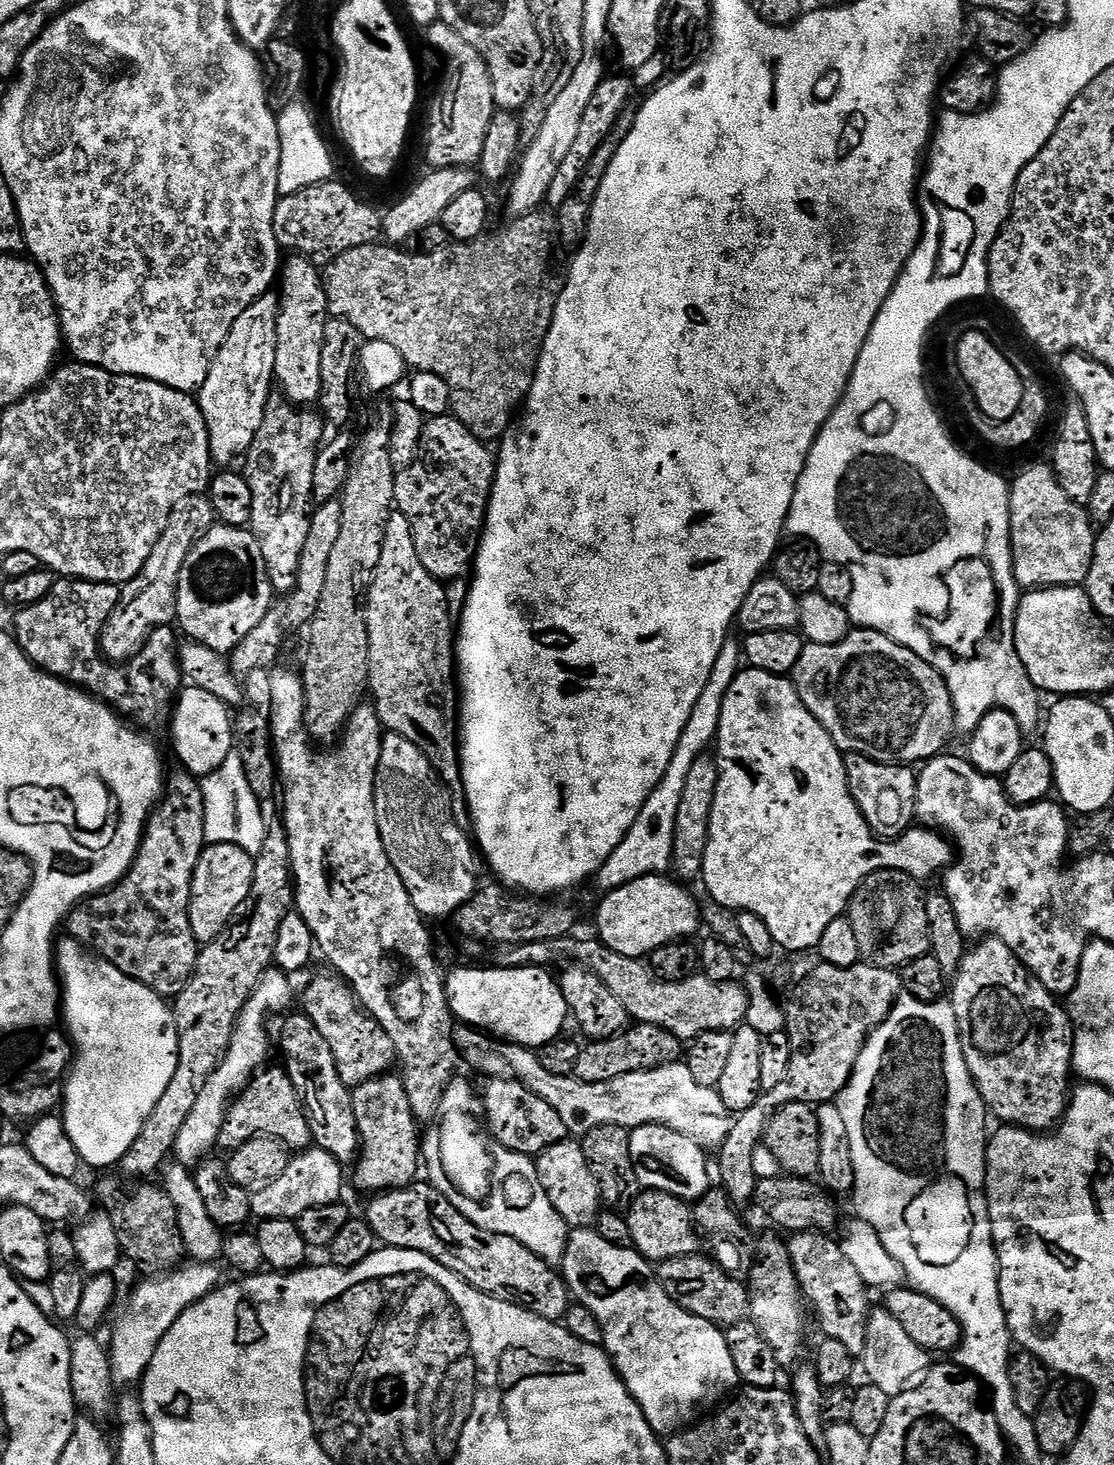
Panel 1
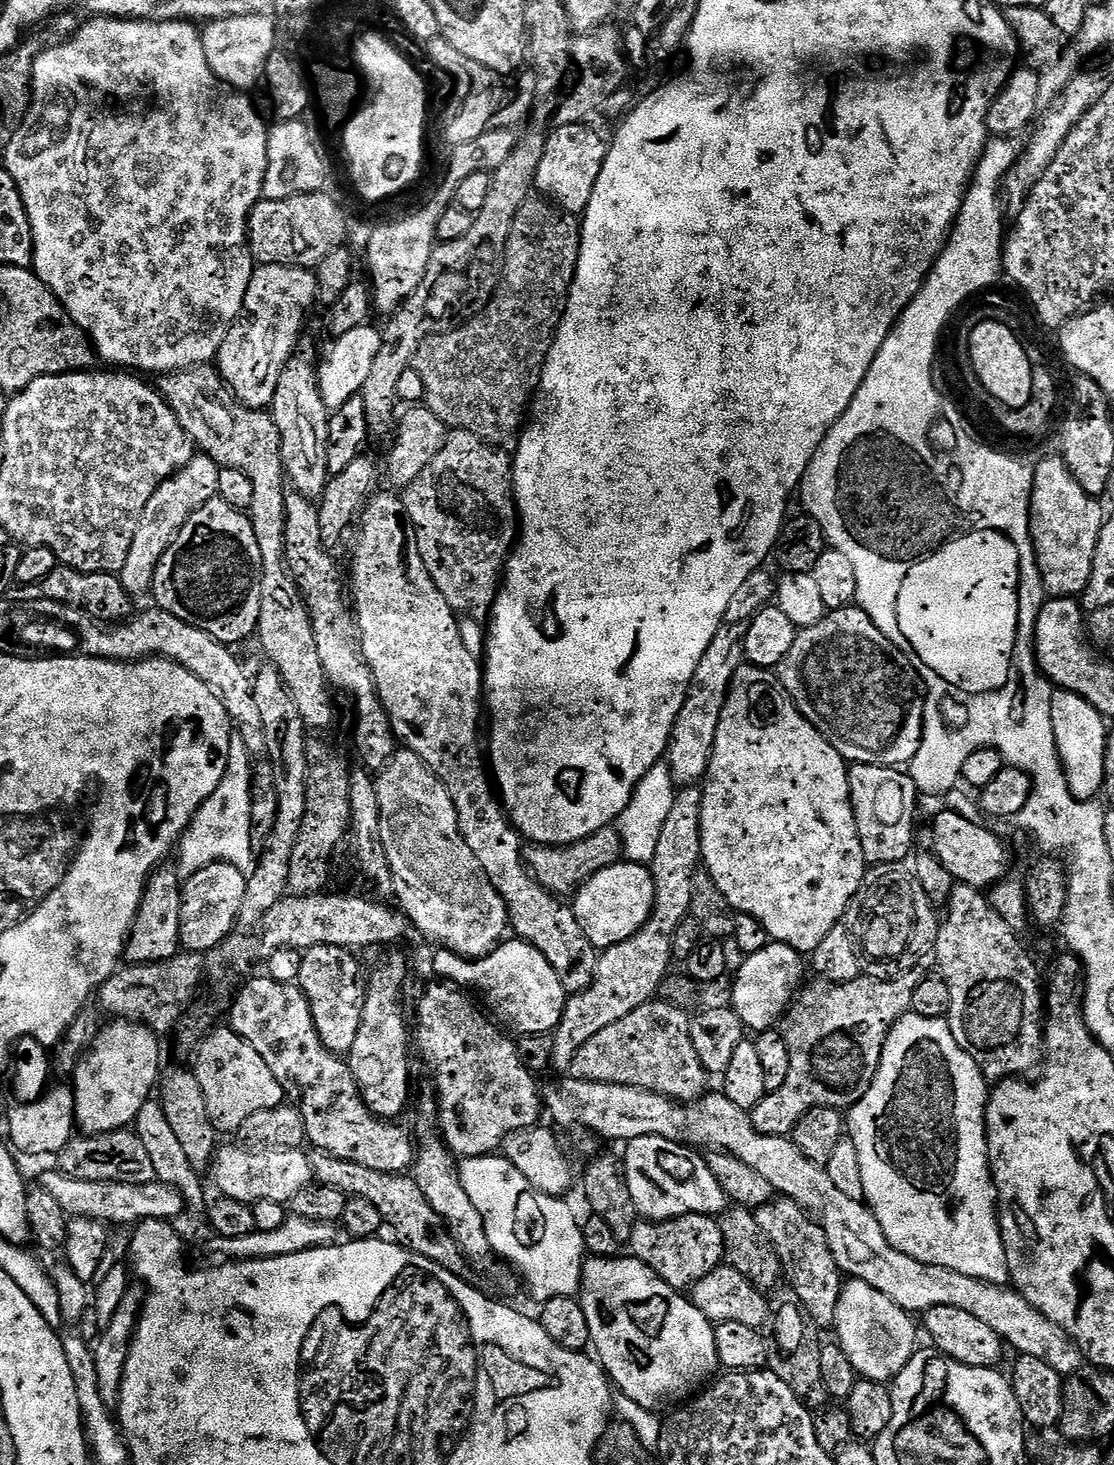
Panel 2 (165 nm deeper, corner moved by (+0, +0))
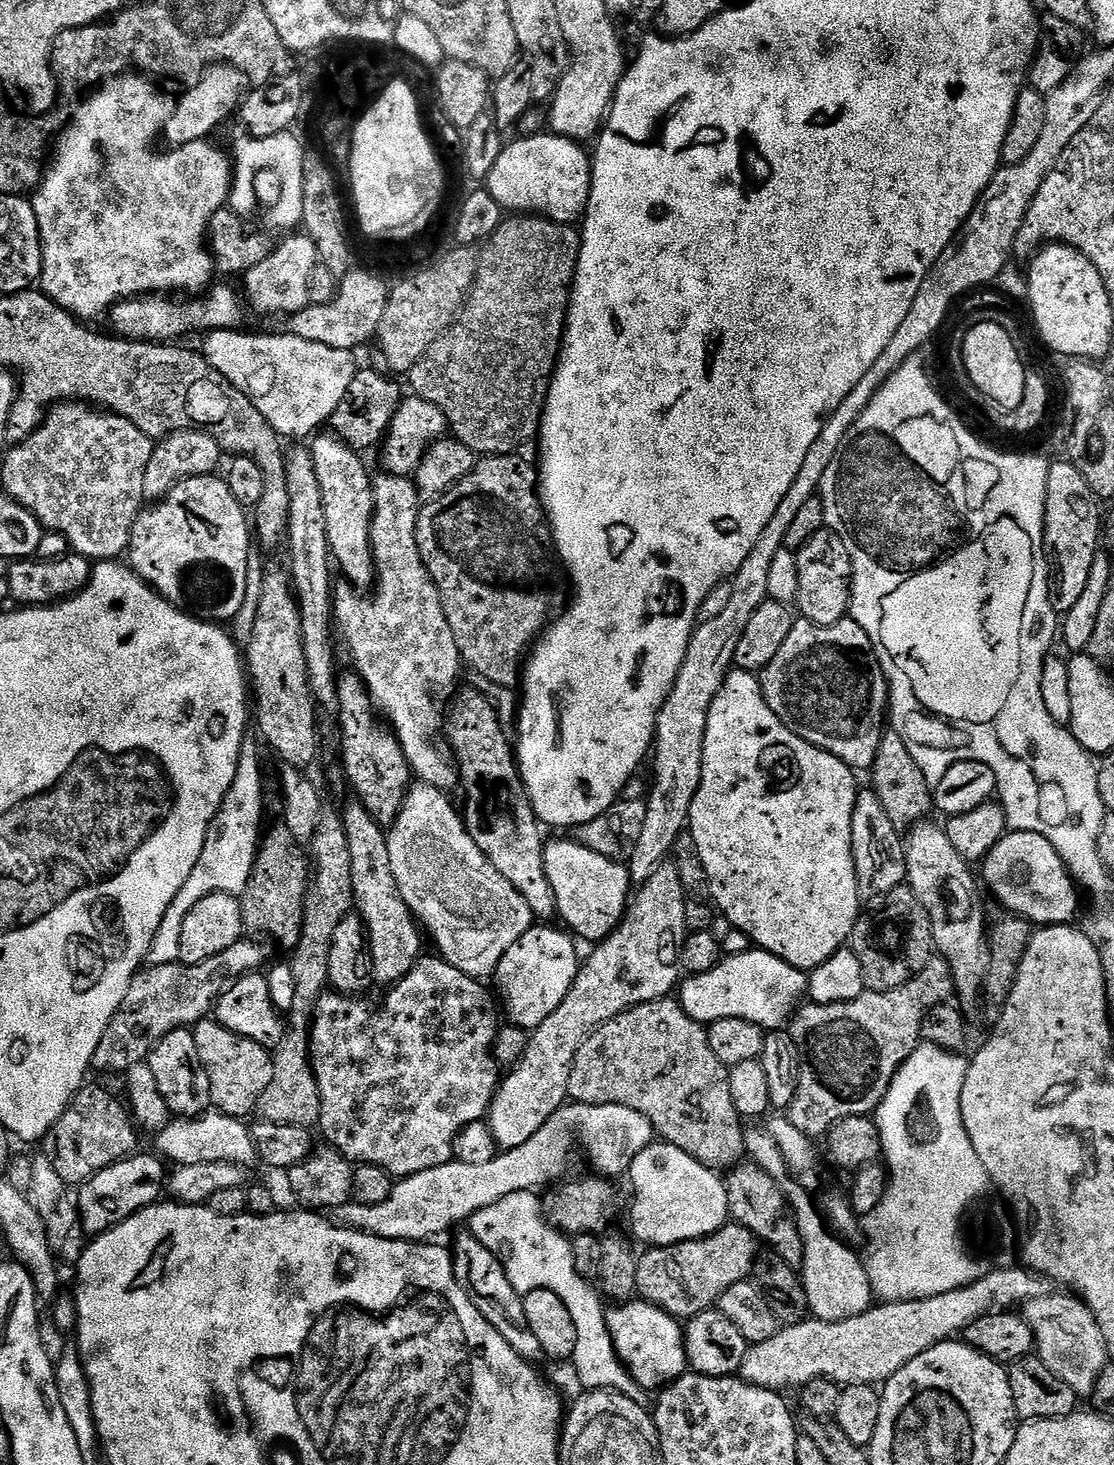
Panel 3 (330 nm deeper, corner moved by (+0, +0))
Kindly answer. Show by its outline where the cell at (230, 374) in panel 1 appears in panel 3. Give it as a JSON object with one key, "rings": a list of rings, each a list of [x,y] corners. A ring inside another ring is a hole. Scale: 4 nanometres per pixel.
{"rings":[[[307,234],[292,236],[289,240],[277,243],[272,252],[258,266],[254,266],[242,277],[243,295],[249,309],[261,312],[264,316],[284,316],[291,318],[295,312],[307,308],[310,298],[310,276],[317,264],[315,243]]]}

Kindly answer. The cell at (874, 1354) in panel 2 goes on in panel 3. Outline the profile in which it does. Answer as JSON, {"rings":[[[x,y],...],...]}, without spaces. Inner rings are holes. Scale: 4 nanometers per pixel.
{"rings":[[[749,1127],[744,1134],[744,1150],[750,1157],[751,1163],[756,1164],[766,1174],[770,1174],[770,1178],[774,1178],[777,1184],[783,1186],[784,1197],[788,1199],[788,1206],[792,1209],[792,1217],[798,1226],[798,1232],[802,1238],[803,1246],[803,1262],[800,1267],[801,1280],[804,1283],[804,1289],[807,1294],[808,1308],[811,1315],[822,1321],[844,1321],[846,1318],[856,1317],[869,1310],[874,1302],[874,1293],[872,1291],[872,1283],[869,1281],[869,1274],[863,1259],[851,1250],[850,1247],[833,1229],[830,1227],[825,1213],[821,1211],[818,1204],[812,1201],[813,1193],[809,1189],[803,1188],[800,1184],[789,1182],[790,1173],[784,1164],[782,1154],[777,1150],[776,1144],[768,1135],[763,1127]]]}

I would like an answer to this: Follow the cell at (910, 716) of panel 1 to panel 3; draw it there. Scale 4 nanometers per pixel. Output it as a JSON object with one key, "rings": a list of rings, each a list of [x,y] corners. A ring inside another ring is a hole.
{"rings":[[[803,618],[797,619],[790,630],[790,638],[782,642],[782,650],[774,654],[774,662],[767,664],[759,677],[770,710],[778,714],[785,726],[806,742],[834,754],[834,758],[846,762],[849,768],[871,769],[884,742],[886,721],[890,716],[890,689],[876,648],[856,620],[845,618],[834,622],[834,626],[818,626]]]}

